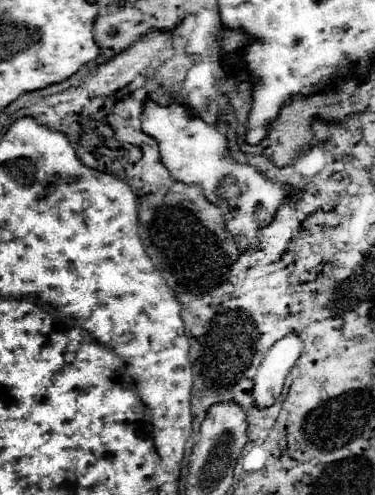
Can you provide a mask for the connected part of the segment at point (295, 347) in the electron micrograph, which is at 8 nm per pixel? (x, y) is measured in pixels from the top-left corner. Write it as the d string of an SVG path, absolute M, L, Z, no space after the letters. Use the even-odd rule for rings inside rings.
M287 335L267 351L255 375L255 385L251 391L255 407L265 409L279 399L283 391L283 381L289 369L295 365L299 353L301 353L301 339L297 335Z

